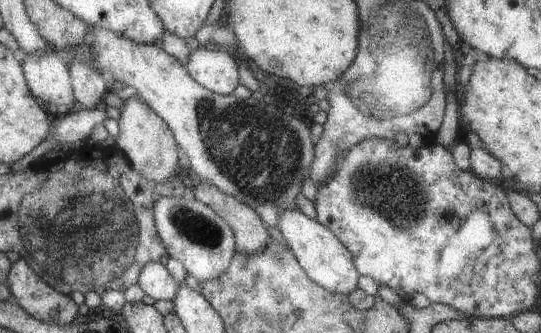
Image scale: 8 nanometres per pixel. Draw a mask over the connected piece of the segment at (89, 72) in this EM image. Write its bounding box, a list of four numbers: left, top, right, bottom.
[68,59,109,109]

